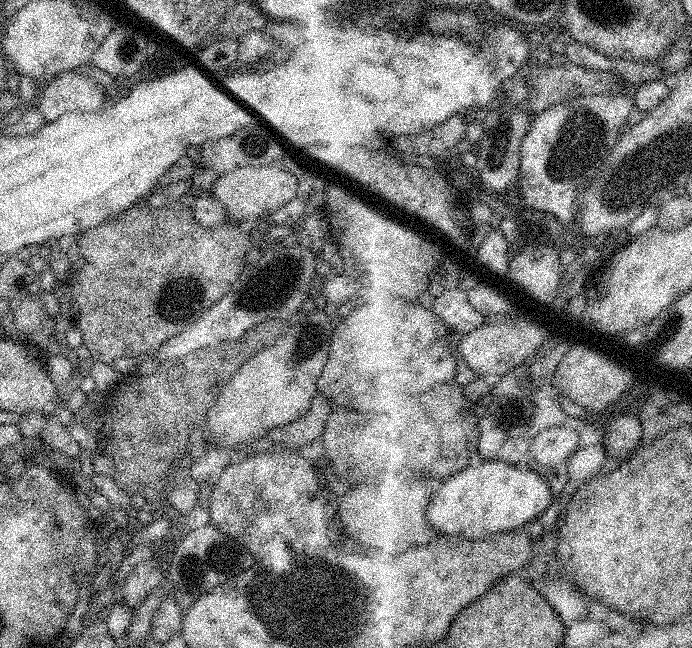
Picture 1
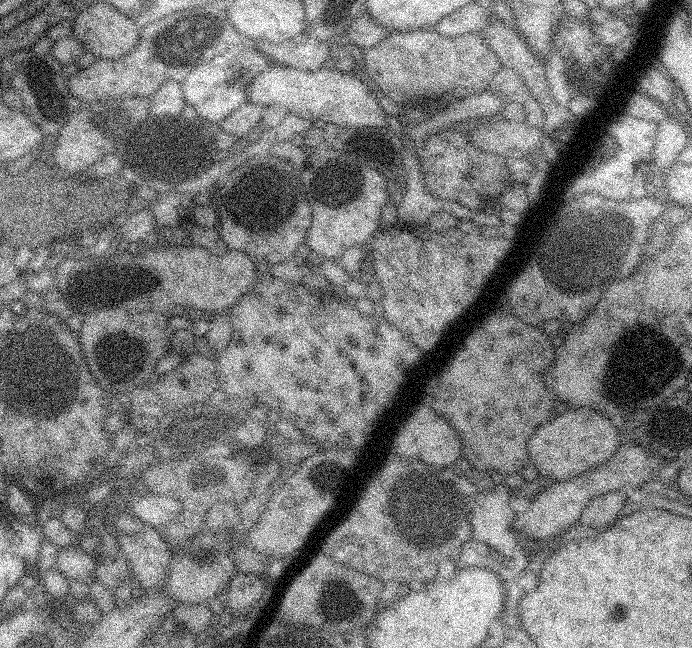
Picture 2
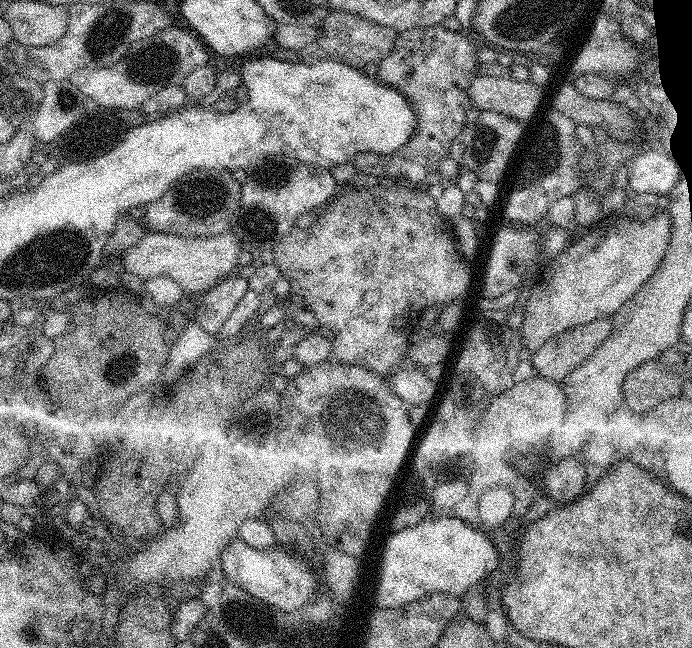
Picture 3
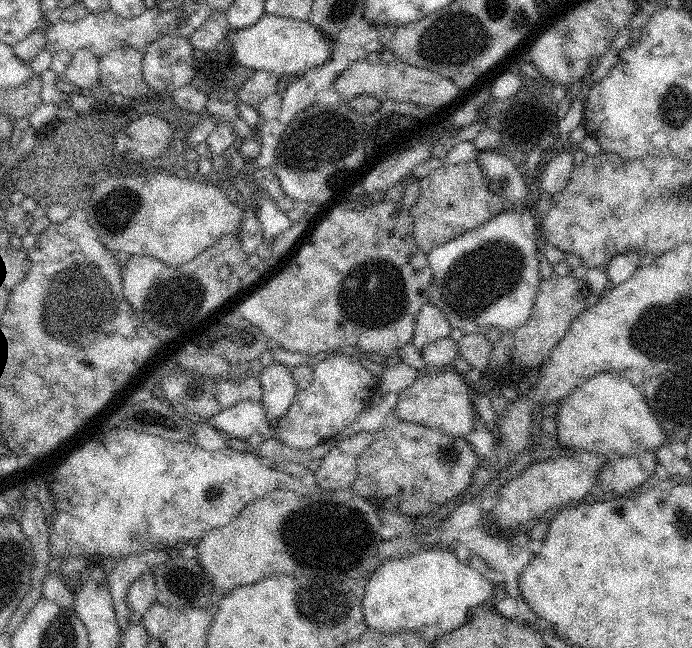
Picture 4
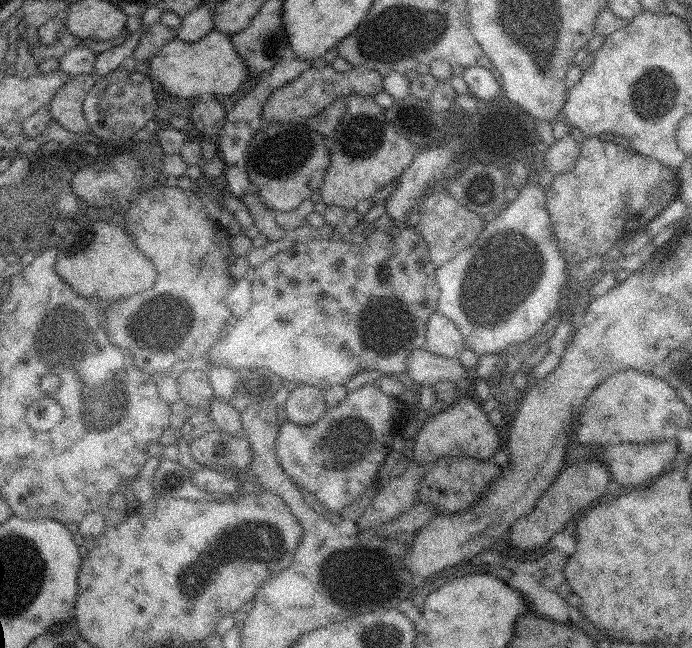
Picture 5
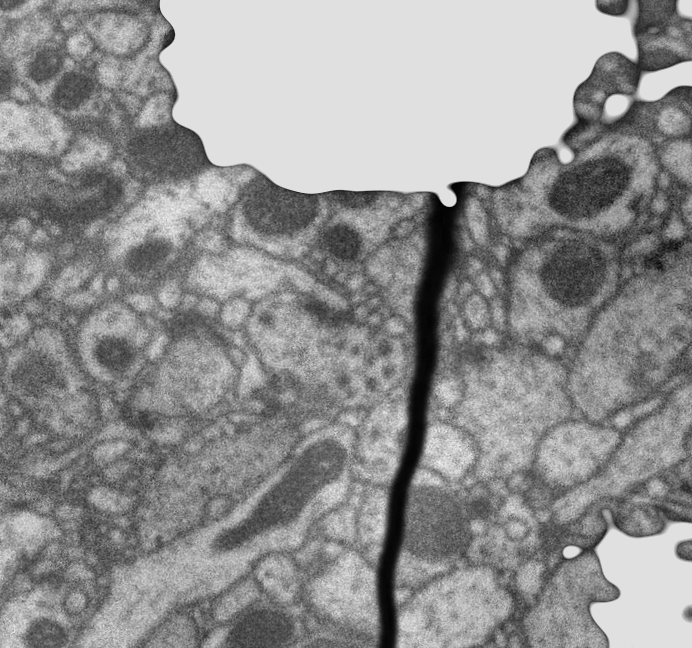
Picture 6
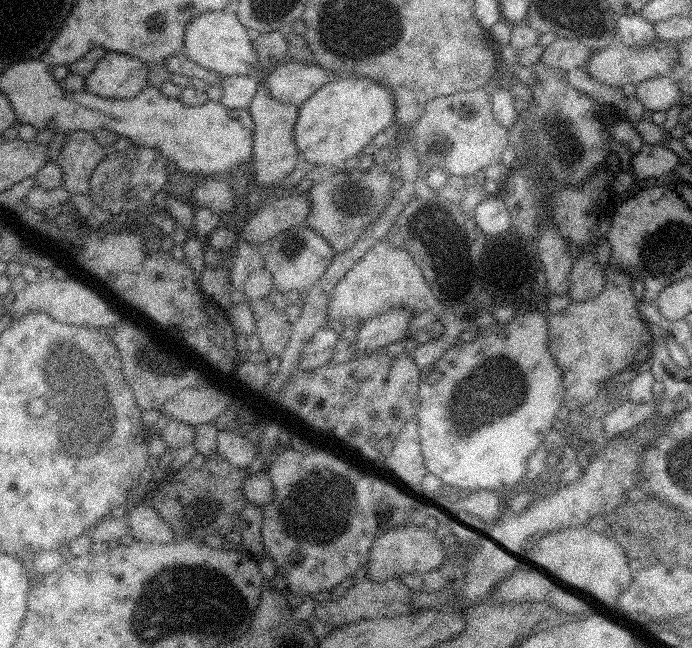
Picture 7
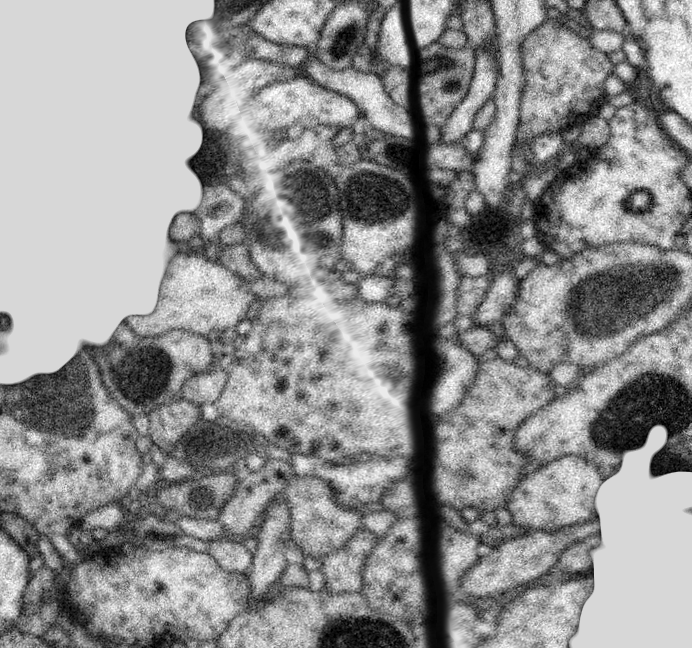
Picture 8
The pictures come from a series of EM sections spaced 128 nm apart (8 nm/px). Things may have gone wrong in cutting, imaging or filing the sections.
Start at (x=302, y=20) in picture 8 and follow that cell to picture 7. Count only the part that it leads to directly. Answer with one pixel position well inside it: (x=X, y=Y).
(x=215, y=40)

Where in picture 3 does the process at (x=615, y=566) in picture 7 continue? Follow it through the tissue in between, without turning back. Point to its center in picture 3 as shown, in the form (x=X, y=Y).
(x=523, y=416)

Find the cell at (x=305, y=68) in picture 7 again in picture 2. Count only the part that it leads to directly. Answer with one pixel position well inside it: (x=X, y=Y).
(x=215, y=92)

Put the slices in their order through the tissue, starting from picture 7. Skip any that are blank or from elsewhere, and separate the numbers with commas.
7, 5, 4, 8, 2, 6, 3, 1

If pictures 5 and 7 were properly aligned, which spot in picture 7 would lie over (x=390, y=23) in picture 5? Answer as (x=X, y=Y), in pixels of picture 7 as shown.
(x=423, y=126)

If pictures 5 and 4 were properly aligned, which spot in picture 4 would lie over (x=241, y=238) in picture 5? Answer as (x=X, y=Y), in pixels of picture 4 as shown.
(x=264, y=223)

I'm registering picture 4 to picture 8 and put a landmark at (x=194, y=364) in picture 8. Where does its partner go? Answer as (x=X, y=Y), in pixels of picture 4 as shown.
(x=225, y=284)

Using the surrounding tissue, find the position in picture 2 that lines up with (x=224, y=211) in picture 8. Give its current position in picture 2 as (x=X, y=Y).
(x=190, y=193)

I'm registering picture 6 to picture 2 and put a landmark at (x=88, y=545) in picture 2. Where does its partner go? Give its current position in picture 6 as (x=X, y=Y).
(x=85, y=546)

